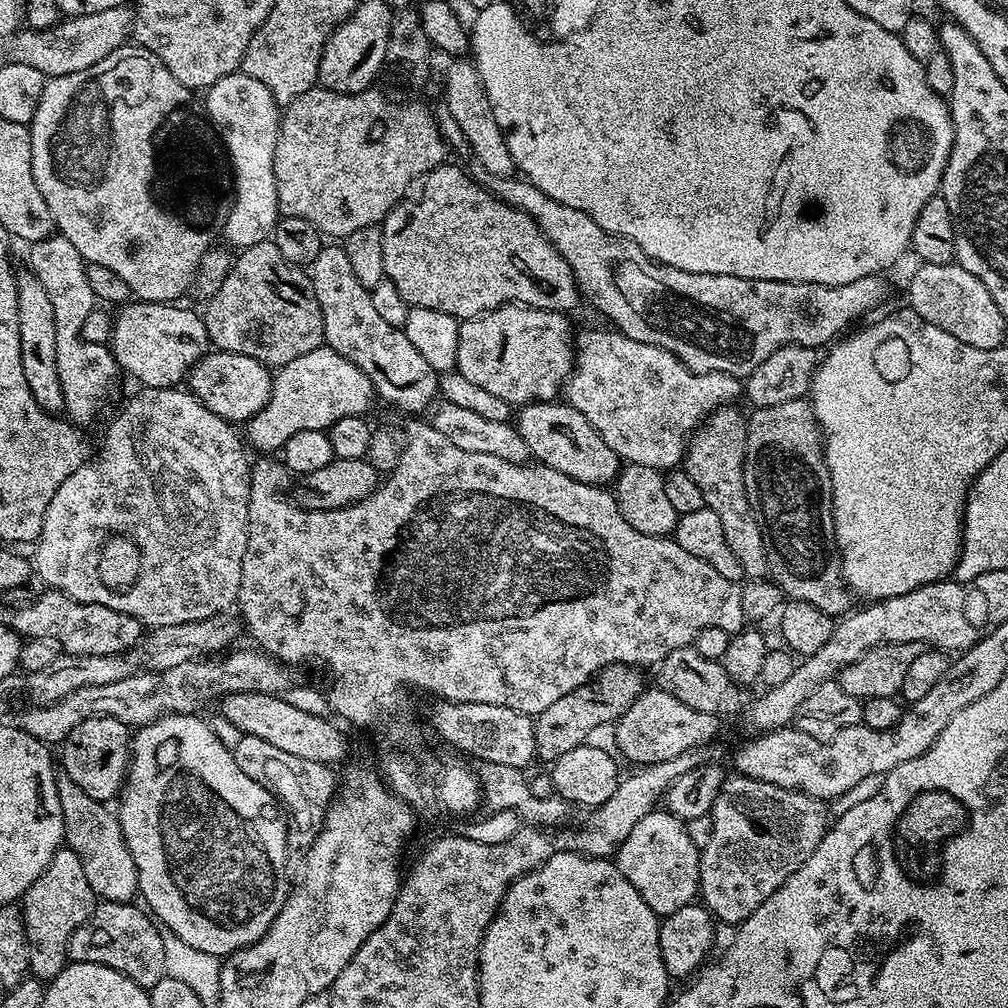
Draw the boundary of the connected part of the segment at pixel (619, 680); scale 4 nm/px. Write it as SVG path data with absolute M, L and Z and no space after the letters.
M611 664L595 677L594 682L586 683L578 690L566 694L566 698L558 698L554 706L546 706L534 717L536 726L536 755L542 761L554 762L562 754L570 754L570 750L584 743L586 734L597 725L603 723L615 725L626 710L646 690L645 673L639 668Z

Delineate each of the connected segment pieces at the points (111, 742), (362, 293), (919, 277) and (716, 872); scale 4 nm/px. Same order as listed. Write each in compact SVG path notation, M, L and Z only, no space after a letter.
M108 716L87 718L70 730L58 750L58 764L63 775L78 782L90 798L112 802L119 797L130 763L130 728L127 725Z
M336 242L329 243L310 266L310 279L318 306L322 310L324 344L346 358L362 374L370 378L375 395L396 408L405 408L408 414L420 414L428 403L438 396L438 373L414 350L403 328L390 326L378 314L369 289L354 278L346 250Z
M955 262L921 263L918 267L908 286L911 311L938 326L938 330L954 334L954 338L966 346L978 346L978 350L993 352L1005 343L1006 318L998 308L998 302L994 302L993 295L974 274Z
M733 775L725 783L711 810L712 834L710 846L700 853L700 891L702 903L717 921L733 926L743 924L770 894L774 894L814 854L818 842L830 827L830 812L825 801L808 796L793 788L774 786L770 782L752 780L748 776Z

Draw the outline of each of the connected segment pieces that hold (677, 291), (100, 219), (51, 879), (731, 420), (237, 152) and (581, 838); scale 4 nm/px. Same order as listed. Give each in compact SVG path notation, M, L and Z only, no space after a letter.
M498 176L491 183L490 190L498 199L534 218L536 225L544 231L545 238L556 247L558 254L562 254L562 258L566 258L570 270L576 275L576 285L580 288L581 297L585 301L589 300L602 315L609 316L617 324L613 325L621 336L665 348L667 352L680 357L680 361L692 372L721 372L746 378L754 370L758 370L758 366L762 366L762 362L766 362L766 358L770 358L774 350L782 346L801 344L807 348L823 349L841 334L847 333L855 320L874 311L888 292L888 284L883 280L885 277L880 274L830 286L687 272L652 260L632 240L602 230L602 226L594 223L585 212L552 200L527 178Z
M125 43L123 48L114 50L110 56L102 58L102 62L94 62L86 70L78 70L78 74L66 74L65 76L51 77L45 83L42 90L42 98L38 102L38 110L34 114L30 131L30 154L32 155L32 169L34 170L34 182L38 182L38 190L42 190L42 198L46 198L46 206L50 206L50 214L54 214L59 235L66 237L74 246L78 246L78 254L82 254L87 263L97 263L108 266L115 274L126 282L133 297L144 302L176 302L181 298L187 288L193 287L196 271L202 262L202 258L213 247L209 240L204 240L204 232L192 232L192 228L176 228L172 220L164 220L164 216L156 216L156 208L152 208L152 200L148 197L148 188L151 177L152 156L151 137L157 124L163 120L166 113L180 100L184 100L186 86L166 70L166 66L157 56L152 56L150 50L137 46L135 43Z
M61 846L51 866L28 887L22 897L26 938L30 946L28 971L35 979L51 982L63 968L68 967L70 938L74 930L86 922L97 900L90 890L90 882L86 882L86 873L82 870L82 862L78 862L78 854L74 854L70 847Z
M736 406L716 408L712 413L696 425L695 432L686 440L686 451L682 461L685 472L694 478L698 490L702 490L704 507L714 510L718 514L718 522L722 522L722 534L726 534L726 543L730 550L734 550L734 556L738 562L742 562L742 570L748 580L763 580L769 575L768 555L762 538L762 530L754 518L754 510L748 501L746 494L746 482L744 481L744 452L748 449L748 421L745 413L740 413Z
M243 70L218 78L206 96L206 115L222 141L227 159L232 159L232 172L236 175L236 201L227 209L222 236L233 249L243 250L269 239L282 216L274 178L274 146L282 108L258 78L250 78Z
M697 750L678 754L678 758L666 758L666 762L654 762L645 764L632 770L625 775L620 783L616 785L614 794L604 804L595 809L592 816L592 829L589 832L576 832L569 838L567 847L585 856L599 856L601 858L615 857L616 851L630 838L630 830L646 818L646 814L657 811L658 805L663 801L664 795L690 770L700 767L705 763L706 756L703 751Z

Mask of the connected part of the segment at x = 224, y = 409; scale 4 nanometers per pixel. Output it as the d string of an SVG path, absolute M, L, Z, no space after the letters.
M219 350L209 351L192 367L186 377L186 384L192 395L211 412L229 422L247 422L254 414L261 412L272 396L272 376L265 365L242 354Z

